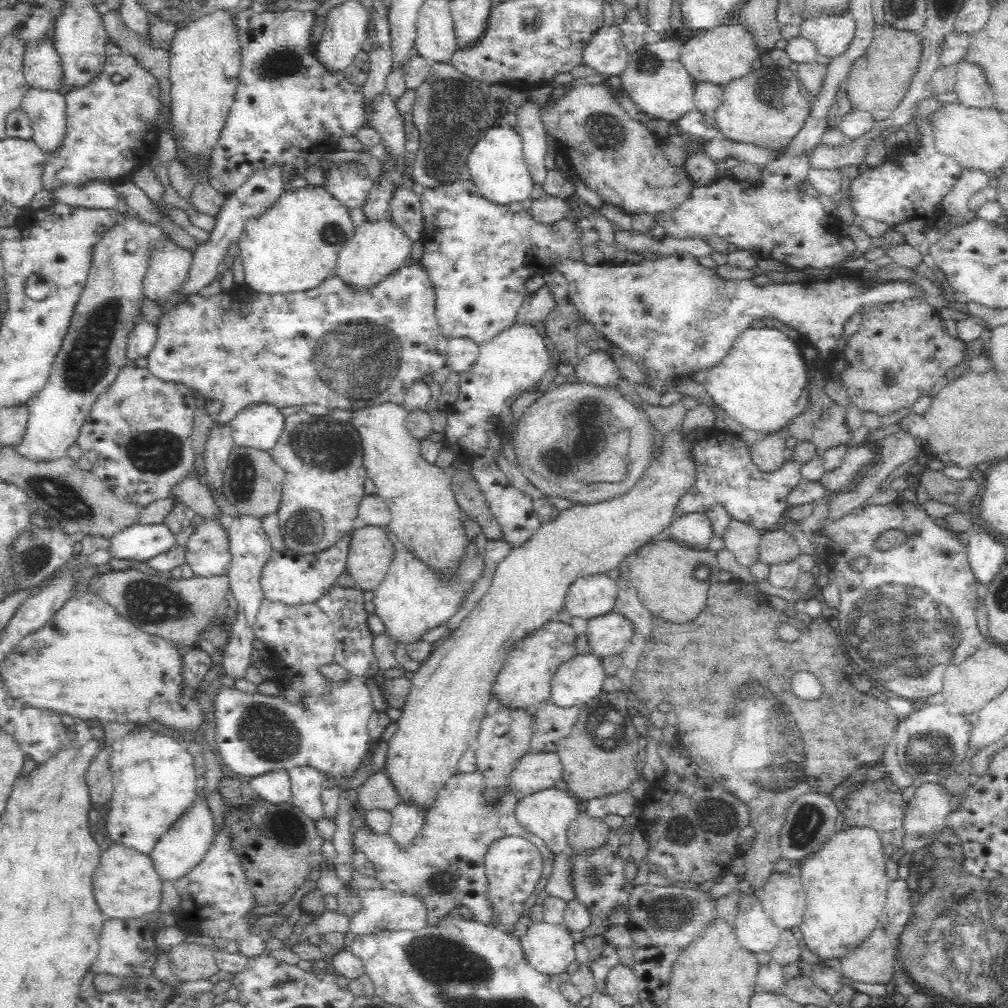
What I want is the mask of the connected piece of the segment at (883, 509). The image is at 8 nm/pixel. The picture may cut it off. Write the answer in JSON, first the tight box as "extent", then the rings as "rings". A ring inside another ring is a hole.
{"extent":[816,499,987,700],"rings":[[[896,499],[895,501],[891,502],[890,504],[887,503],[887,505],[878,505],[878,504],[870,504],[870,506],[863,506],[861,505],[858,508],[852,508],[850,512],[846,512],[844,516],[838,516],[838,517],[832,517],[828,516],[827,518],[824,518],[824,520],[820,520],[820,523],[816,526],[816,531],[818,535],[820,535],[821,539],[823,539],[824,542],[827,544],[827,560],[826,564],[829,566],[830,571],[834,571],[834,582],[837,584],[839,587],[839,593],[841,596],[841,601],[840,601],[840,606],[838,606],[838,611],[839,611],[839,626],[837,628],[839,636],[842,638],[844,648],[846,653],[850,656],[851,659],[851,666],[853,669],[853,672],[856,672],[856,674],[862,676],[865,675],[870,678],[874,678],[876,676],[876,680],[880,680],[880,687],[883,688],[888,688],[890,692],[894,692],[894,694],[898,694],[898,696],[902,696],[902,698],[912,698],[912,700],[918,700],[918,698],[926,698],[926,696],[932,696],[934,694],[940,693],[944,689],[944,671],[945,668],[948,668],[948,665],[950,664],[962,664],[968,656],[970,656],[973,652],[976,652],[978,648],[981,646],[987,644],[986,638],[982,636],[980,631],[978,631],[978,626],[977,626],[977,607],[979,606],[979,601],[978,597],[976,594],[977,588],[976,584],[978,583],[976,577],[974,577],[974,573],[972,573],[972,566],[970,565],[970,560],[968,559],[968,550],[967,546],[962,544],[957,536],[957,533],[954,531],[951,531],[950,529],[944,529],[938,526],[936,522],[934,522],[934,519],[932,516],[928,515],[926,513],[926,510],[924,509],[924,505],[918,503],[918,506],[916,504],[913,504],[912,502],[909,502],[906,499]],[[882,532],[887,532],[889,533],[899,533],[899,534],[904,534],[906,535],[906,542],[902,544],[902,546],[894,546],[894,548],[890,548],[890,550],[878,550],[878,548],[874,548],[874,542],[876,542],[876,538],[882,534]],[[861,557],[866,557],[866,559],[870,559],[871,566],[868,567],[868,570],[864,570],[864,572],[853,572],[851,570],[850,562],[857,560],[858,558]]]}

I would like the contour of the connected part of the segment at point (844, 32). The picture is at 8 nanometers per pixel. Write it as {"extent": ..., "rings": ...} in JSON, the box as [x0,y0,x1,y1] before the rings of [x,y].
{"extent":[800,12,856,59],"rings":[[[844,12],[840,16],[818,16],[814,20],[806,20],[801,24],[800,34],[811,40],[819,54],[836,59],[845,53],[855,38],[856,23],[850,12]]]}

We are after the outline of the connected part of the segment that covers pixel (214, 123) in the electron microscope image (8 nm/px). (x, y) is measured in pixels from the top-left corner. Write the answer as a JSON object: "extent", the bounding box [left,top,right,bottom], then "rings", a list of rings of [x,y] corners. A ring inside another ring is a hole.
{"extent":[170,11,241,186],"rings":[[[214,11],[180,27],[170,42],[171,131],[180,150],[180,161],[190,170],[194,186],[200,179],[209,183],[212,155],[235,102],[241,68],[240,43],[228,11]]]}

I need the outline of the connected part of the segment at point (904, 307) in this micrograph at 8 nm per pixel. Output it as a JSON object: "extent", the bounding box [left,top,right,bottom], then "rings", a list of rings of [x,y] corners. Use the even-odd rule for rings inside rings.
{"extent":[841,296,968,416],"rings":[[[920,296],[903,301],[871,306],[862,311],[860,330],[849,336],[844,346],[844,356],[849,364],[841,374],[847,395],[861,411],[876,412],[880,416],[898,412],[912,406],[921,396],[932,395],[931,388],[954,366],[962,363],[968,355],[965,343],[953,338],[944,327],[939,309],[934,308]]]}

